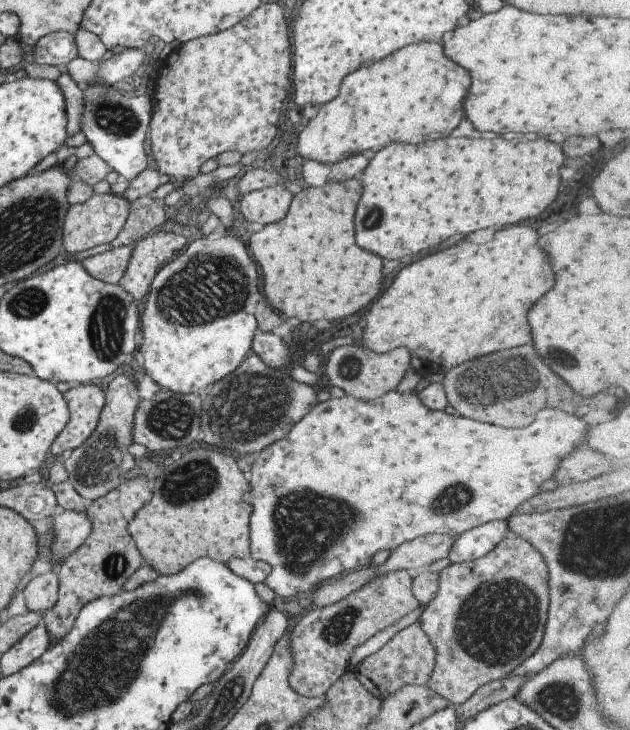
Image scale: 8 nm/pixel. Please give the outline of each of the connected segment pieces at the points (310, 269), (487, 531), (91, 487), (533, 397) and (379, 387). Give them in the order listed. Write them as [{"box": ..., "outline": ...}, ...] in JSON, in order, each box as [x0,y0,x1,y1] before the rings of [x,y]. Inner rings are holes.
[{"box":[248,178,383,322],"outline":[[[353,178],[353,180],[347,180],[346,182],[331,182],[327,186],[321,186],[321,188],[303,188],[301,192],[297,192],[289,204],[289,210],[285,214],[285,218],[281,218],[279,222],[269,223],[259,232],[251,234],[249,238],[248,247],[251,250],[251,256],[255,258],[255,262],[259,264],[259,272],[261,272],[261,278],[263,278],[263,290],[265,290],[265,298],[269,300],[269,304],[283,312],[285,316],[293,316],[301,322],[313,322],[313,320],[339,320],[339,318],[345,318],[353,312],[359,312],[361,308],[365,308],[381,290],[383,290],[383,262],[377,254],[371,254],[367,250],[361,250],[355,240],[353,240],[353,210],[355,210],[355,204],[359,202],[359,196],[361,196],[361,184]]]},{"box":[446,520,508,563],"outline":[[[504,520],[489,522],[463,532],[451,544],[446,559],[450,563],[465,563],[477,560],[495,548],[508,533]]]},{"box":[62,374,139,503],"outline":[[[117,374],[105,388],[103,409],[96,430],[88,440],[71,452],[67,460],[62,461],[67,471],[66,482],[86,503],[117,488],[136,470],[135,460],[127,452],[127,447],[133,443],[131,430],[139,400],[135,382],[129,380],[125,374]]]},{"box":[441,344,577,428],"outline":[[[529,344],[497,354],[479,356],[471,362],[453,366],[445,372],[441,384],[447,403],[457,408],[461,416],[505,428],[525,428],[533,422],[531,418],[535,418],[543,404],[545,407],[557,406],[555,402],[561,402],[577,394],[567,388],[549,368],[541,368],[535,350]],[[523,418],[527,420],[523,422]]]},{"box":[325,346,411,400],"outline":[[[341,346],[328,354],[325,362],[325,376],[330,386],[340,388],[346,395],[359,398],[359,400],[373,400],[394,391],[395,386],[401,382],[405,370],[410,368],[411,354],[407,348],[398,347],[384,354],[373,354],[361,346]]]}]

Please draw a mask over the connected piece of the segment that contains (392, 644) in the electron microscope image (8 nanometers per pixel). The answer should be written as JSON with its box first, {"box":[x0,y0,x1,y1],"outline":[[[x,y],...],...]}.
{"box":[351,623,435,698],"outline":[[[417,623],[407,624],[383,642],[374,654],[357,658],[351,671],[371,695],[384,698],[406,685],[425,685],[435,662],[435,648]]]}

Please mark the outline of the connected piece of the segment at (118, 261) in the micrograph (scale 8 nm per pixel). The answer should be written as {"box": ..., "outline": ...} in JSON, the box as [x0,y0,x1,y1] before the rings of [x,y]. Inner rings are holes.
{"box":[81,245,132,285],"outline":[[[132,245],[107,248],[100,254],[81,260],[82,268],[92,278],[103,283],[118,285],[126,270]]]}

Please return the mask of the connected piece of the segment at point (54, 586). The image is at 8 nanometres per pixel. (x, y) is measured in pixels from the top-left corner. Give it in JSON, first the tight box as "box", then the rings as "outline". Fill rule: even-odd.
{"box":[21,571,58,613],"outline":[[[55,571],[31,576],[21,587],[23,604],[27,610],[43,613],[55,606],[58,598],[58,581]]]}

